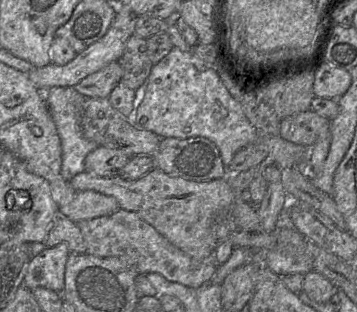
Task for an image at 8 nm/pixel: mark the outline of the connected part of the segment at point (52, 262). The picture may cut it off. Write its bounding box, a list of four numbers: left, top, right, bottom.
[23,243,69,294]

